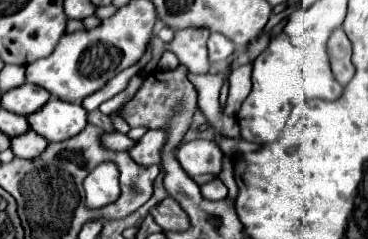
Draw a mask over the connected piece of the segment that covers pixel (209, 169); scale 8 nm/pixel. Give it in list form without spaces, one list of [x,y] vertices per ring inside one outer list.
[[[195,139],[195,141],[183,143],[177,149],[177,161],[179,161],[179,165],[183,167],[183,171],[189,177],[197,177],[197,175],[205,175],[205,173],[219,175],[221,169],[223,169],[223,153],[221,153],[221,149],[217,147],[215,141],[205,141],[205,139]]]

